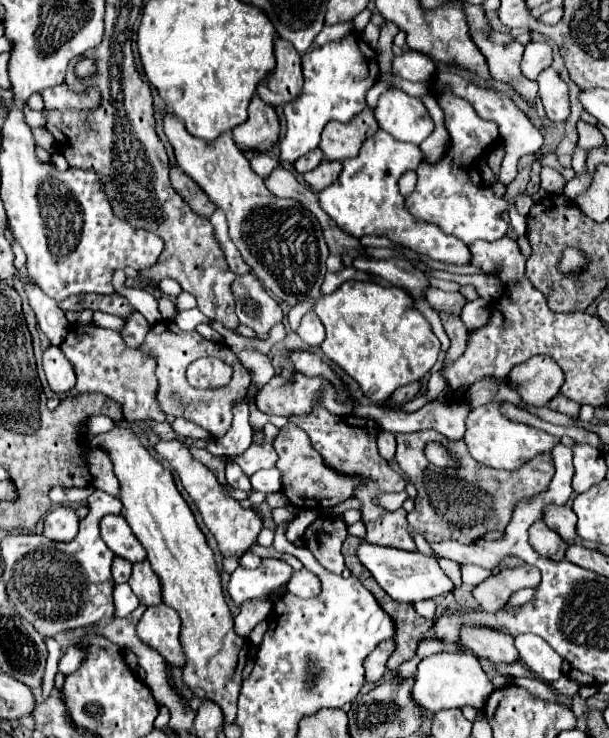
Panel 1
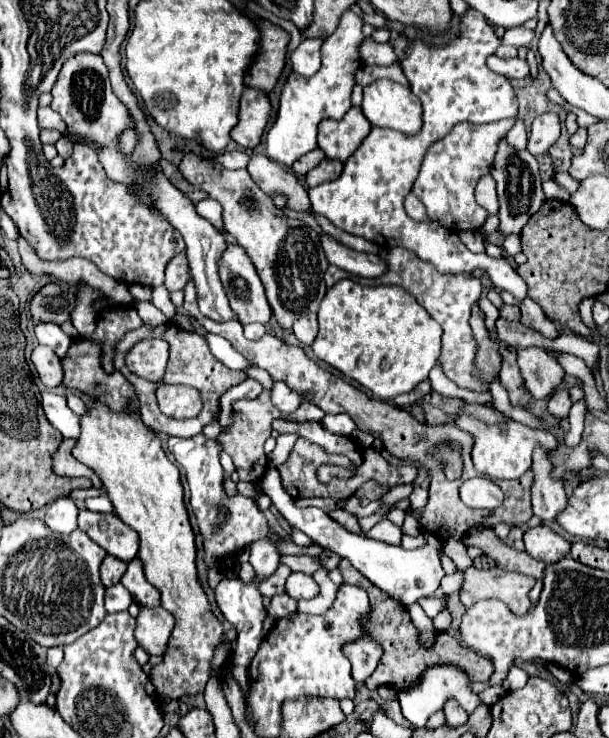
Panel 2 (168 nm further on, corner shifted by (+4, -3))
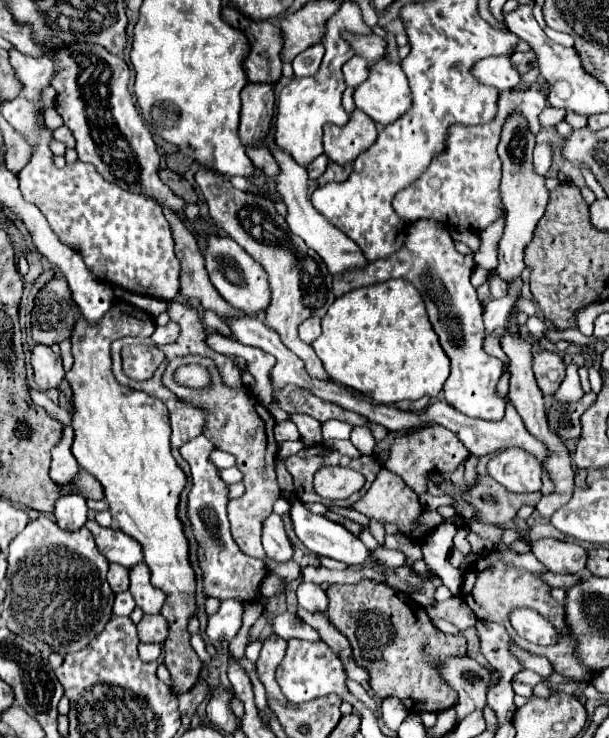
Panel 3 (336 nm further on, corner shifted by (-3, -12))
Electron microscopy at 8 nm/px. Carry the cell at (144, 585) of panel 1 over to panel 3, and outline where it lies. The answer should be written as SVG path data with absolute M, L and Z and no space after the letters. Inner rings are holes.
M144 562L130 568L130 594L144 614L160 614L162 604L166 602L166 594L152 586L150 570Z

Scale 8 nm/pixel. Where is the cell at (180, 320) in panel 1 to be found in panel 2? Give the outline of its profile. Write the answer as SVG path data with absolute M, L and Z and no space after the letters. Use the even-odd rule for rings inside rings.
M207 333L207 343L209 343L209 347L211 347L211 353L213 353L223 365L227 365L229 369L245 369L245 367L249 367L247 361L239 355L239 351L235 351L235 347L233 347L229 341L225 341L223 337L217 337L217 335Z

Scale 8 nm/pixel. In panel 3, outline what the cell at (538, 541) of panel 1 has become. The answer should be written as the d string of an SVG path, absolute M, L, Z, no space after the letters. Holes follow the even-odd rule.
M544 538L530 546L534 556L554 574L578 574L586 566L586 550L578 544Z

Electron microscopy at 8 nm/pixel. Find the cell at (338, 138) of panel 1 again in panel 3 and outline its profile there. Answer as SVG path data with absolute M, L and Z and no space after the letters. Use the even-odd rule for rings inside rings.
M362 110L350 114L346 126L324 126L324 154L336 164L350 164L376 140L376 124Z

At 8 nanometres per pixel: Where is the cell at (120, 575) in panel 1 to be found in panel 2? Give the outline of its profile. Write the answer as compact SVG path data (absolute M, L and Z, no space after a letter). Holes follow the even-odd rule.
M107 555L101 563L101 581L105 587L111 587L115 583L119 583L119 579L123 577L123 571L127 569L127 563L123 563L117 557Z

